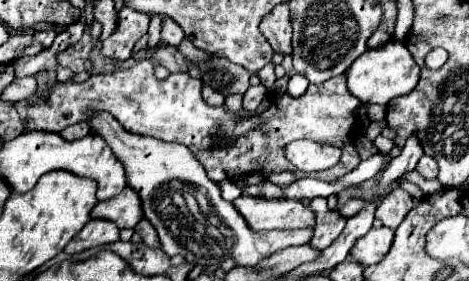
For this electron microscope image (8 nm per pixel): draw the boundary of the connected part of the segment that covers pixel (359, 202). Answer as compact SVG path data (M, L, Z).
M353 197L353 199L349 199L349 203L347 205L343 205L341 209L339 209L339 213L343 213L343 215L347 215L347 217L353 217L355 213L359 213L363 207L367 207L369 205L369 201L367 199L359 199L359 197Z

